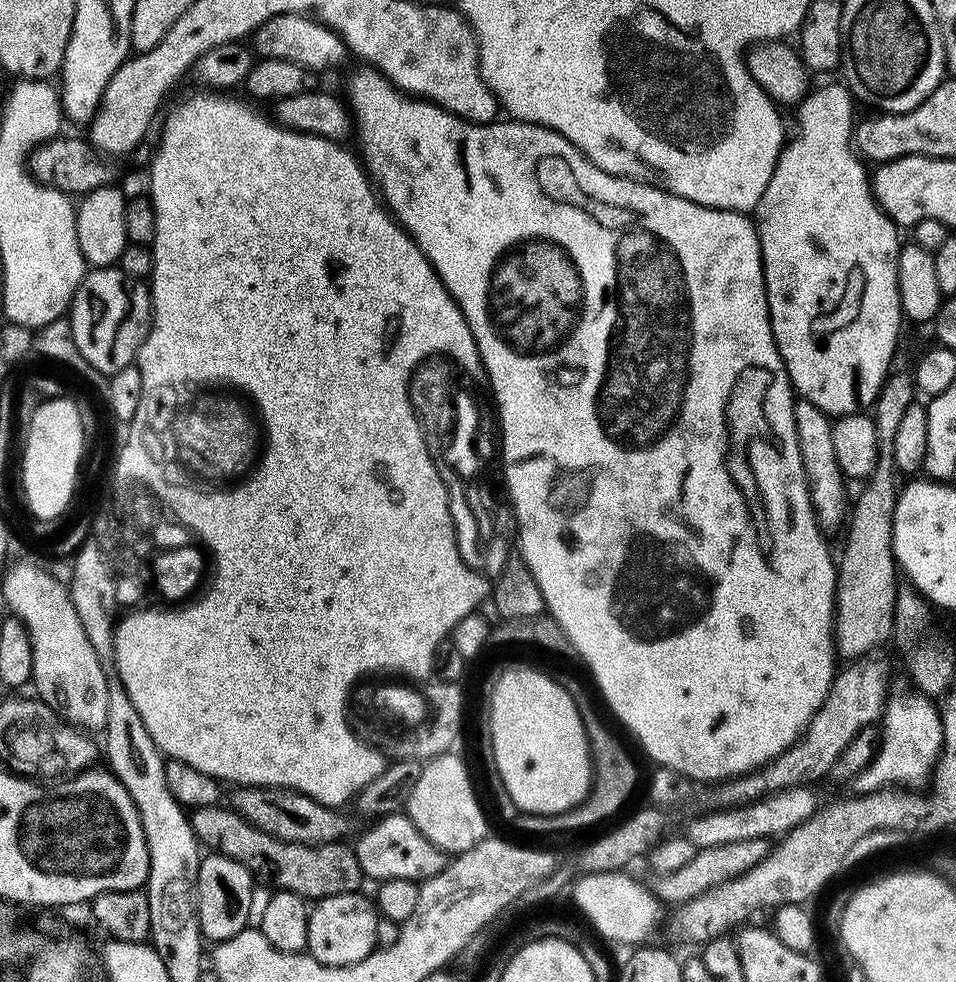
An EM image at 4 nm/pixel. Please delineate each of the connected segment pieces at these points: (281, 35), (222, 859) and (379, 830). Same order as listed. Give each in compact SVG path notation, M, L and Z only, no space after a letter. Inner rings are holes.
M303 12L278 14L262 22L262 26L258 26L252 33L250 44L257 57L282 58L286 62L294 62L298 66L307 68L313 73L320 72L323 68L336 68L343 62L344 56L349 55L347 44L333 28Z
M215 854L205 855L201 859L196 883L196 909L200 919L200 934L205 941L229 940L243 928L249 927L253 887L254 881L250 870L246 870L242 862L234 862L234 858Z
M407 814L379 820L375 821L377 824L369 832L362 833L360 841L355 841L354 844L358 862L369 881L383 882L406 878L423 882L442 871L446 863L446 853L438 846L432 845Z

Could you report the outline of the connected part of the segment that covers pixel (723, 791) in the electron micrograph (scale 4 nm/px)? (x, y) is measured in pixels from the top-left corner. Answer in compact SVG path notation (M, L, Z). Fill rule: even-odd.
M876 658L853 660L844 666L848 668L841 667L822 706L804 729L804 735L799 736L781 756L765 764L763 768L745 772L742 776L713 787L716 789L708 796L711 807L716 810L746 807L764 796L773 796L775 792L787 788L812 786L815 785L815 780L827 777L842 750L846 750L846 746L854 742L862 729L873 727L884 715L884 706L890 695L888 664L884 660L872 659Z

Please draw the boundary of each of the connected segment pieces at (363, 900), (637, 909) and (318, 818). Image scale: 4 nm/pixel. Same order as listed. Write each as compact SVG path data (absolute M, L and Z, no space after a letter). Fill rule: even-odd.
M340 892L337 896L317 900L308 914L306 951L326 966L350 966L354 962L362 962L377 947L377 919L375 903L360 892Z
M592 870L587 873L572 888L572 900L580 907L580 912L592 923L591 931L601 941L609 940L612 944L632 944L631 946L644 946L656 932L656 927L661 927L660 899L653 894L651 887L639 884L629 873L624 870L602 872Z
M236 786L231 789L230 807L246 822L266 834L295 844L335 844L352 832L348 816L339 807L323 804L292 788L271 786Z

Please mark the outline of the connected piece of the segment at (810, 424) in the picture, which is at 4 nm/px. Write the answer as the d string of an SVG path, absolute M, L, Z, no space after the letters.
M797 399L794 403L794 430L798 438L798 450L802 458L804 474L808 478L808 493L812 499L812 508L816 511L816 521L825 533L841 531L850 508L850 500L844 497L846 478L840 473L838 462L834 458L832 440L832 420L818 406L809 400Z

